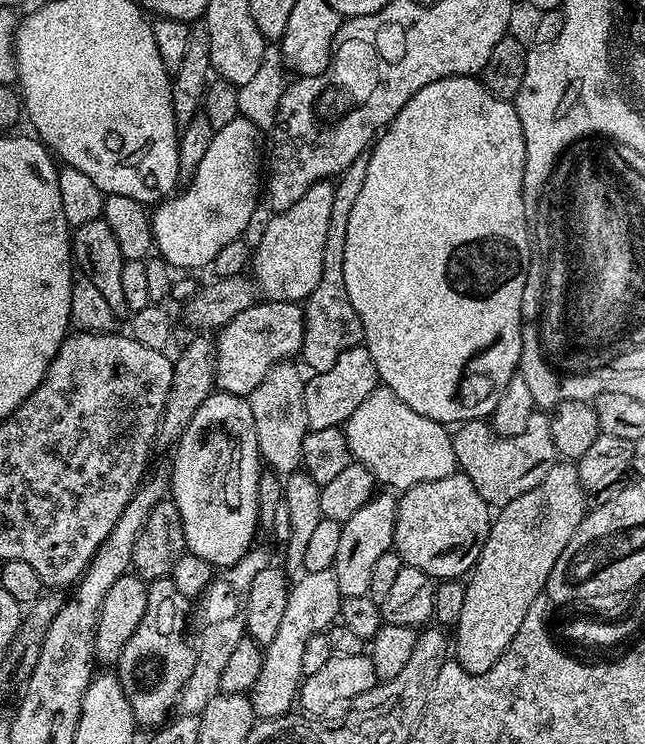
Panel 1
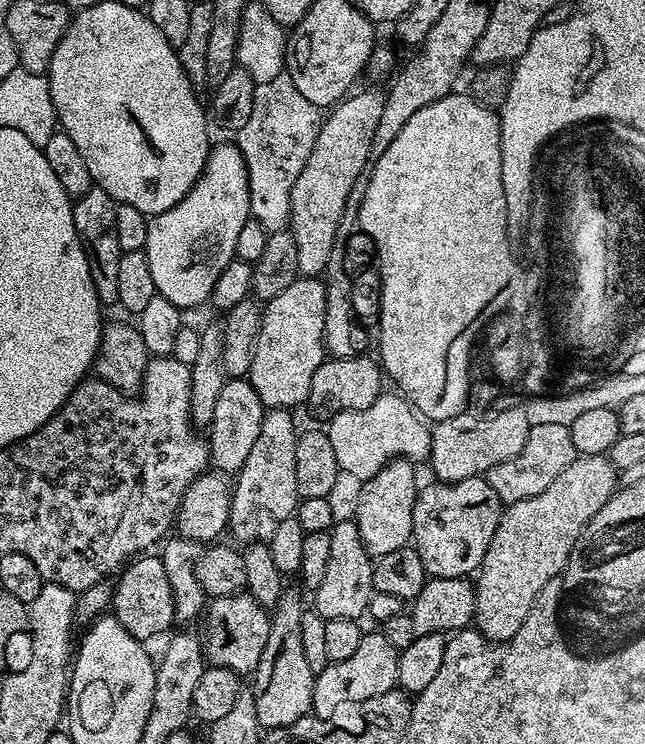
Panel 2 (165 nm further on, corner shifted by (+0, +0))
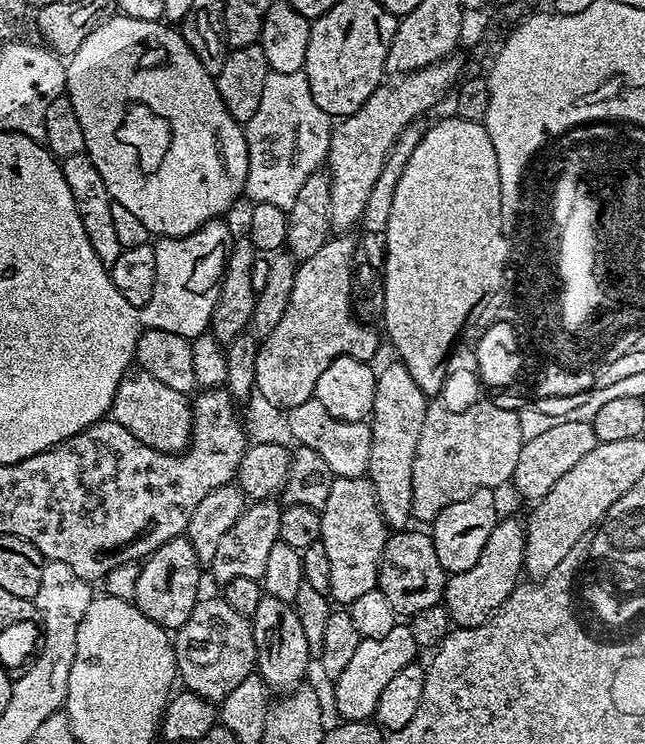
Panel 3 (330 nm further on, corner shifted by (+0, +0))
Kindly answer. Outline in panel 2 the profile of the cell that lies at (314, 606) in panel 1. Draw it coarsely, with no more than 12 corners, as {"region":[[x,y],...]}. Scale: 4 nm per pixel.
{"region":[[355,519],[330,529],[314,611],[360,620],[372,601],[373,557]]}

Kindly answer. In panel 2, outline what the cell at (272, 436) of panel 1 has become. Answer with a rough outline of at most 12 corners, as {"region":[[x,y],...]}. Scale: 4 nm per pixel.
{"region":[[267,409],[234,476],[227,531],[267,542],[294,515],[298,427]]}

